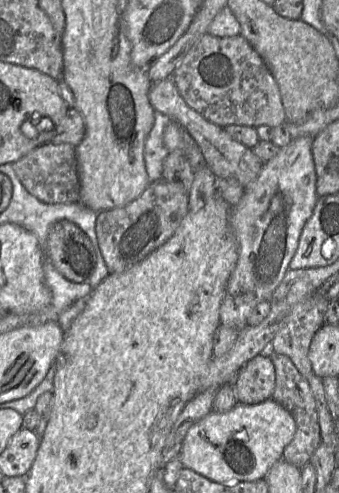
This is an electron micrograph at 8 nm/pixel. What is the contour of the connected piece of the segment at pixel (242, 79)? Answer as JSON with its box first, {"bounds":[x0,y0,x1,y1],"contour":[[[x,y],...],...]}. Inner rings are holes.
{"bounds":[173,33,286,129],"contour":[[[209,33],[201,36],[175,68],[173,80],[188,106],[219,127],[241,125],[256,129],[267,125],[275,128],[286,122],[278,84],[263,59],[241,34],[226,38]]]}

